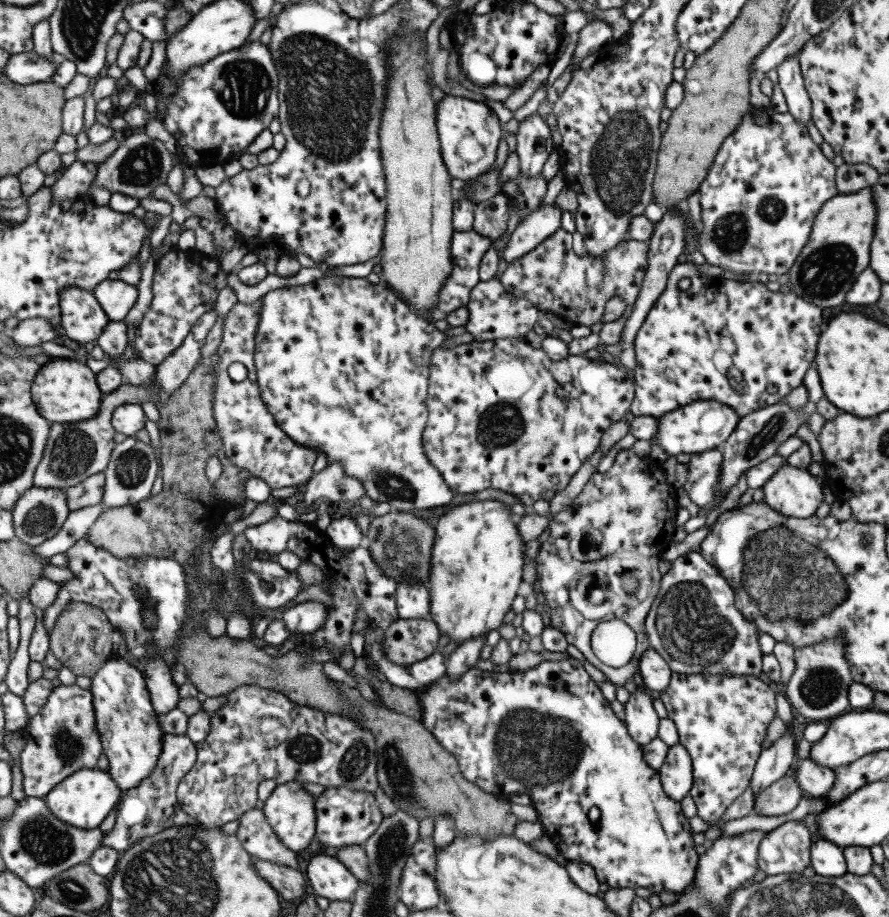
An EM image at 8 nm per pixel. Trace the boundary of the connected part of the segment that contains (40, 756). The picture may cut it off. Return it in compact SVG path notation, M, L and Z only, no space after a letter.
M76 683L52 689L46 704L22 730L26 745L20 753L23 790L26 797L44 798L51 790L81 768L94 768L103 752L95 723L93 694Z

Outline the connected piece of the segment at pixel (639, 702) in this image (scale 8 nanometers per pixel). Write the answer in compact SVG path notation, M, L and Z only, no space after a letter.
M640 687L629 696L628 702L625 704L624 722L628 729L629 735L642 747L648 744L651 740L657 737L657 730L659 727L659 720L657 710L653 707L652 697L646 691L647 687Z

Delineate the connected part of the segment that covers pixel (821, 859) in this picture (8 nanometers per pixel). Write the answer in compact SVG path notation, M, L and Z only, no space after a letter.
M815 838L812 843L811 865L816 875L827 877L828 880L848 872L843 848L822 838Z

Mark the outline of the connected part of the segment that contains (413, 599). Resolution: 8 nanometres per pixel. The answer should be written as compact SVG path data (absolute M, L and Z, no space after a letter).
M398 583L395 601L399 617L404 620L429 618L430 597L422 583Z

